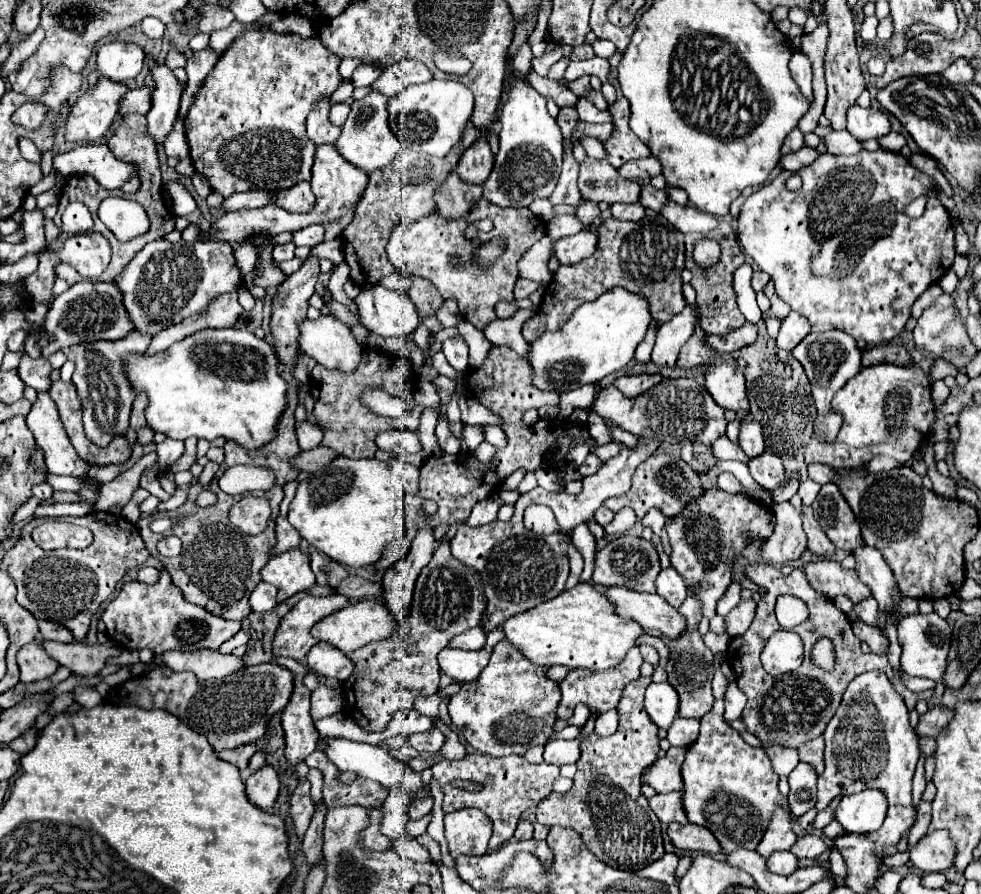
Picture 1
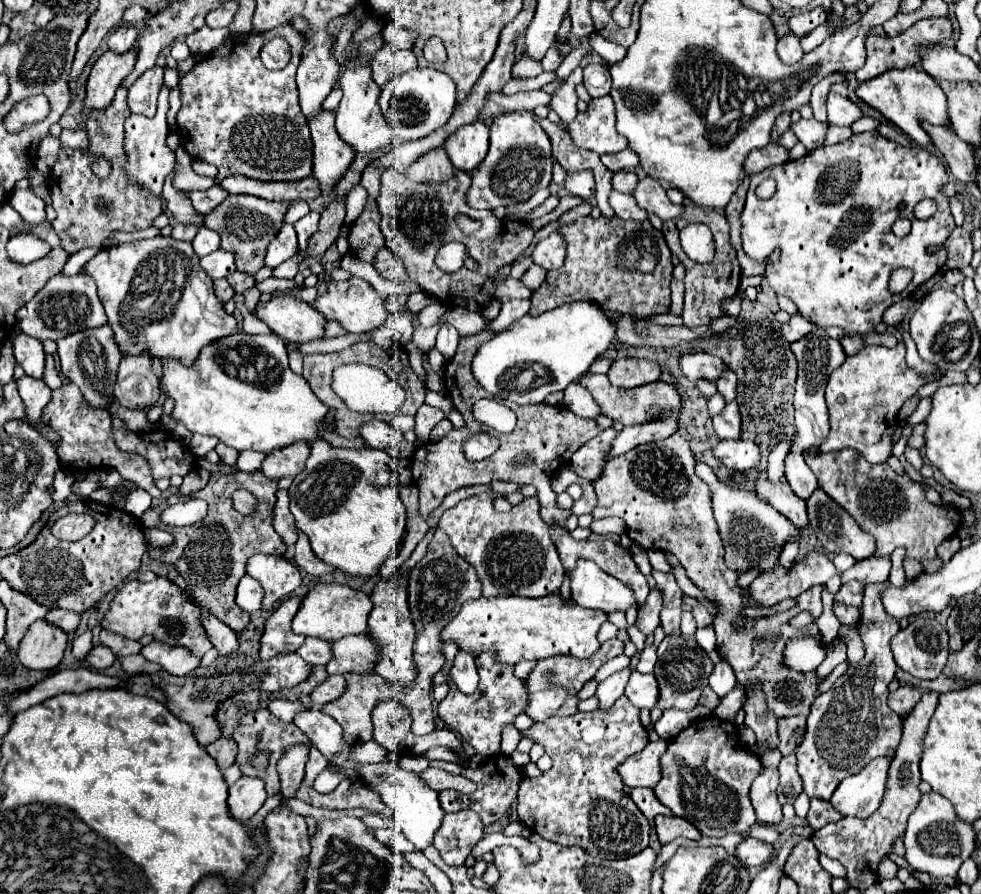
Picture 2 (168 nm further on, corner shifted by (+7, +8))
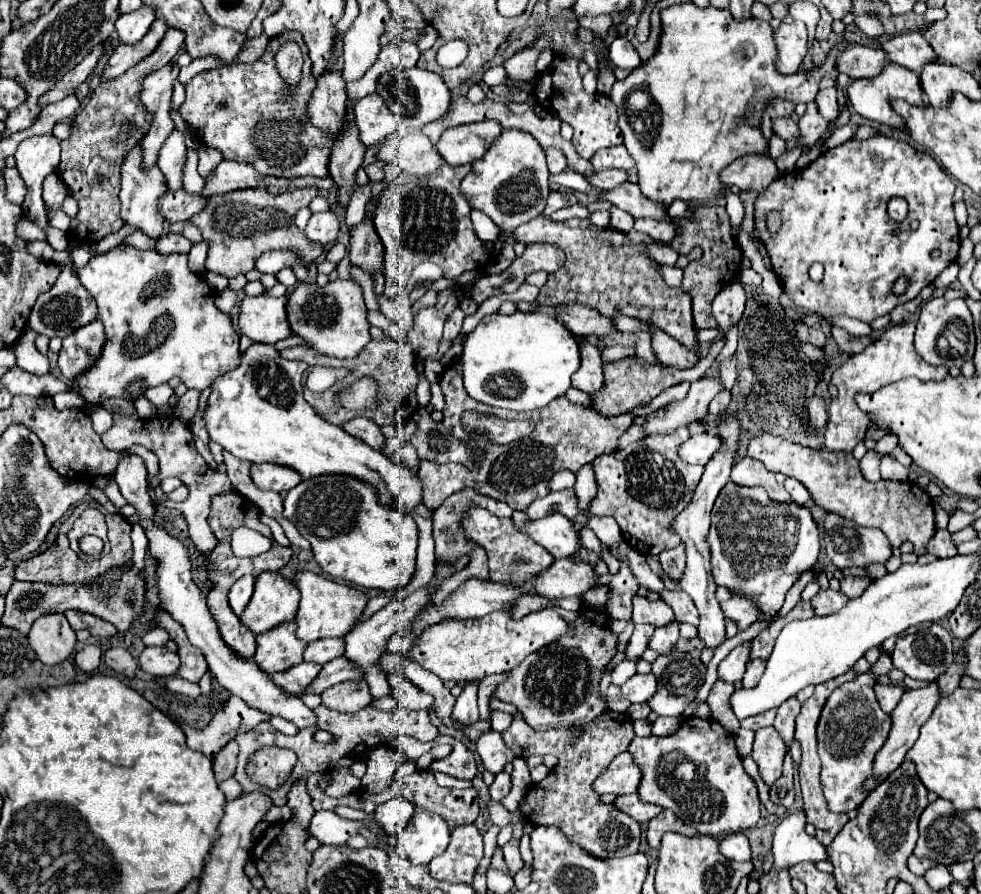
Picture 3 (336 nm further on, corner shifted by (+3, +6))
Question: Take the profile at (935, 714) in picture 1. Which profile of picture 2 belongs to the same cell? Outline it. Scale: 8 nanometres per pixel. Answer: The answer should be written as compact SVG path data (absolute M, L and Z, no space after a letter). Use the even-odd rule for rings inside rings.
M907 684L907 686L901 686L897 692L889 694L889 708L899 716L909 716L917 700L921 700L921 690Z

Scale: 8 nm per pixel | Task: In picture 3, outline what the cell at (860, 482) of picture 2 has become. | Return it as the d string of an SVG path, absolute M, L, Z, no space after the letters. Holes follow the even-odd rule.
M761 434L751 438L747 446L747 456L763 462L769 472L781 472L787 478L799 480L809 490L815 506L823 508L825 512L835 512L841 518L853 520L859 526L883 530L893 548L899 548L903 542L911 542L915 546L915 554L921 556L925 554L929 538L935 534L933 504L923 488L913 482L867 482L861 476L859 462L851 452L829 452L825 448L811 450L773 434Z

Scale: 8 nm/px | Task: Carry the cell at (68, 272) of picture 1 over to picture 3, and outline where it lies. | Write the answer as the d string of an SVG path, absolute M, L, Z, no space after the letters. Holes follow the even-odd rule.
M169 28L161 44L151 52L147 58L143 58L137 66L129 68L125 74L119 78L101 82L95 92L91 94L89 102L75 114L72 124L72 134L61 142L61 164L59 164L59 176L61 180L71 188L73 198L79 202L79 214L71 222L71 230L77 236L87 236L79 238L83 244L95 244L101 238L105 238L111 232L117 232L123 222L119 216L119 180L121 180L121 164L123 158L137 146L145 134L149 132L149 126L153 118L149 118L149 112L145 106L141 106L141 80L159 70L161 66L169 64L173 56L183 48L185 34L181 30ZM75 146L83 146L83 150L73 150ZM103 176L103 182L99 180Z

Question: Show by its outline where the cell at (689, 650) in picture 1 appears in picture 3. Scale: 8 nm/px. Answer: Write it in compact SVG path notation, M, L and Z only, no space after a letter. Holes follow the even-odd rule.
M699 650L677 652L677 654L671 654L671 656L659 656L653 662L651 672L657 678L657 692L649 700L649 706L659 716L681 716L683 710L689 706L689 702L695 698L703 680L705 680L705 666L699 660Z

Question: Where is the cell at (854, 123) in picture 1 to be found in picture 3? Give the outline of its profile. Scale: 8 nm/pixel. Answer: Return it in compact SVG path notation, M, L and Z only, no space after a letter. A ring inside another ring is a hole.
M835 88L819 90L819 94L815 98L815 104L817 104L817 110L819 110L819 114L823 118L835 120L839 116L839 110L837 110L837 90Z

